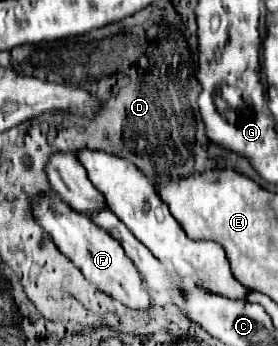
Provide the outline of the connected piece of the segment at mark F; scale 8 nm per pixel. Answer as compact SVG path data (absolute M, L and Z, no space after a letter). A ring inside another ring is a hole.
M51 193L51 197L35 197L31 213L35 213L35 221L39 221L39 227L45 229L49 237L53 237L55 247L67 259L71 259L77 269L81 269L89 283L103 289L129 309L147 309L151 305L151 295L147 289L143 289L141 277L131 259L125 255L119 241L115 241L107 231L91 223L89 217L83 217L83 213L75 213L75 209L71 209L65 201L59 201L57 193Z

